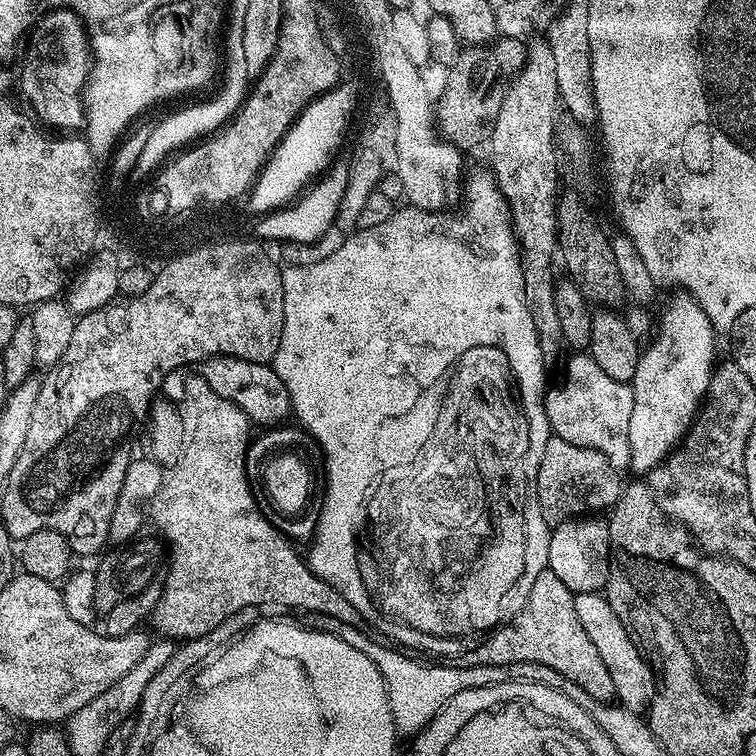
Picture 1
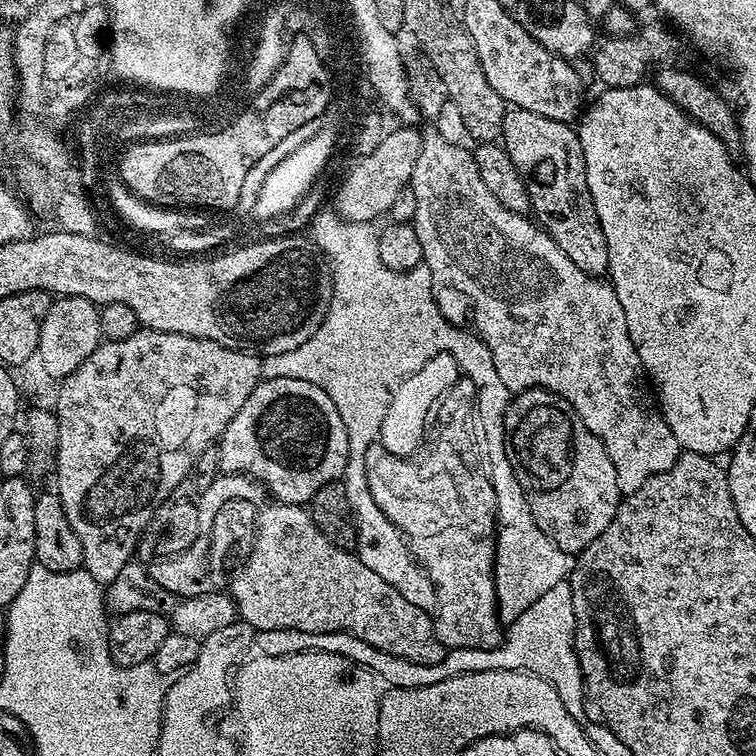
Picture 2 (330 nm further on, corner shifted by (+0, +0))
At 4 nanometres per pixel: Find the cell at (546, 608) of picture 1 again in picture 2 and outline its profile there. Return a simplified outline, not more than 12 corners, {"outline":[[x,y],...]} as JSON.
{"outline":[[265,503],[230,587],[251,628],[353,632],[419,664],[433,617],[307,507]]}

